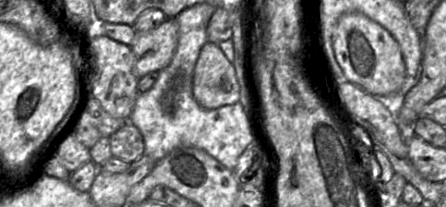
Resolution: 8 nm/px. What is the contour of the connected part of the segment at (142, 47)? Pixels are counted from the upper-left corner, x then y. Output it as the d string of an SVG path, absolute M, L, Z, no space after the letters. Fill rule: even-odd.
M167 18L159 27L148 32L136 32L130 47L135 55L136 76L139 80L150 72L161 71L171 63L178 45L178 37L179 25L176 18Z

